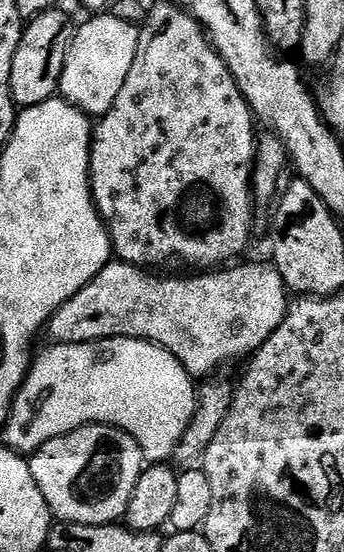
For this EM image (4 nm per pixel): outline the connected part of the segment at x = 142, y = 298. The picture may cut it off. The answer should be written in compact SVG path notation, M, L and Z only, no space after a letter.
M112 259L86 287L77 291L73 299L66 301L51 316L50 340L60 345L103 341L106 337L132 337L138 341L152 341L154 345L168 349L192 378L210 378L214 369L238 357L254 355L269 339L269 335L281 327L289 308L288 287L275 270L274 264L262 265L259 261L251 261L248 265L239 264L243 263L235 263L218 271L207 271L202 275L191 275L195 277L187 277L182 281L179 277L154 277L151 274L154 272L146 268Z

